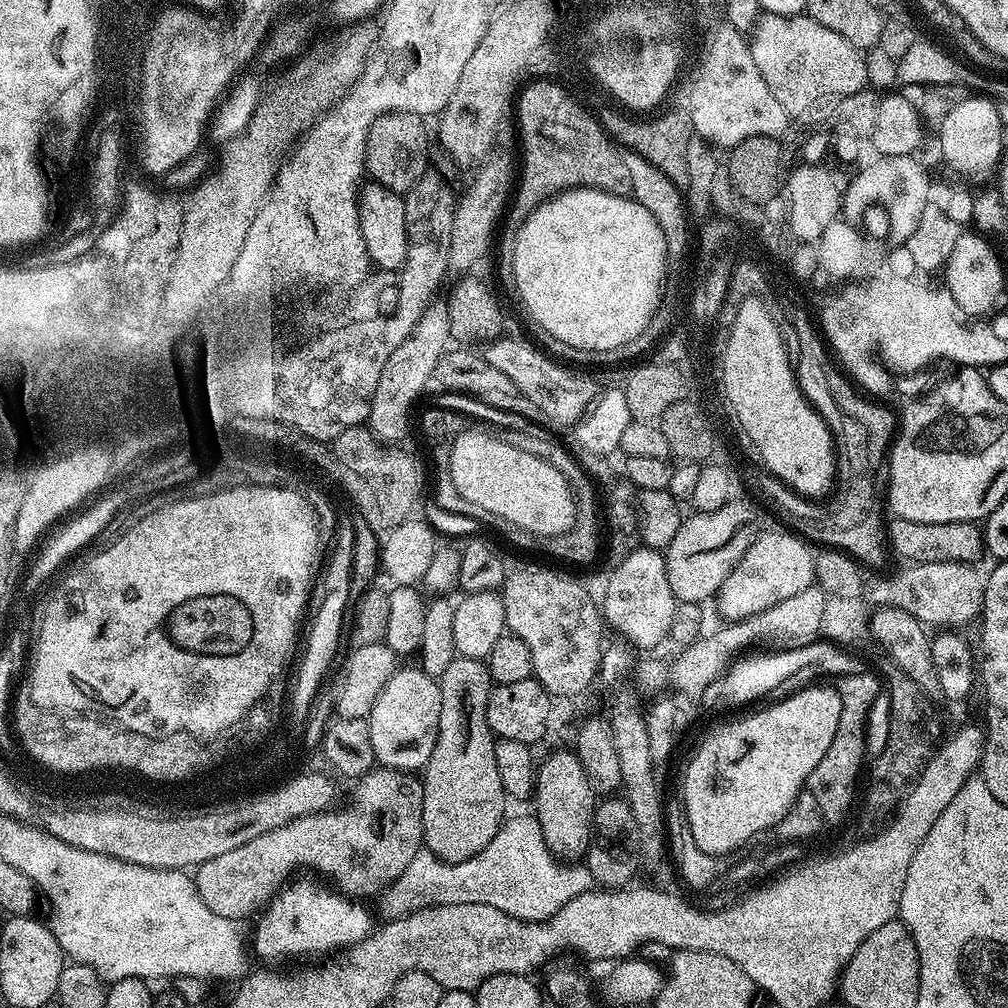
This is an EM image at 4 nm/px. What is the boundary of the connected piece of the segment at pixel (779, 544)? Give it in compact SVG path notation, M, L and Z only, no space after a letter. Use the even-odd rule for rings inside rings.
M764 530L764 532L753 539L752 545L744 551L741 557L724 579L720 586L720 591L714 597L714 605L725 617L725 621L741 620L750 618L750 614L762 614L762 610L770 610L774 602L782 602L782 598L790 598L793 594L798 594L811 586L815 577L813 566L814 552L807 548L802 541L792 532L792 530L782 530L782 538L774 538L774 530Z

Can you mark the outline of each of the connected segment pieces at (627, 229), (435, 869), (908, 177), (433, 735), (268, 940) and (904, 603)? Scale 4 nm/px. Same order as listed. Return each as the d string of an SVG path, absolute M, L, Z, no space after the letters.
M574 188L561 192L551 200L545 200L528 215L518 232L515 270L516 280L522 282L524 302L531 306L533 314L540 315L541 320L554 329L561 340L568 341L569 346L586 350L606 350L611 345L630 342L638 326L643 326L646 310L651 310L656 298L656 284L660 284L660 264L664 264L664 240L660 240L658 228L658 222L646 207L624 196L611 196L609 192L598 188Z
M528 814L528 816L516 816L513 820L512 817L505 819L492 841L478 854L474 854L474 858L466 858L466 862L448 864L427 850L414 854L410 866L406 866L400 877L379 893L381 916L379 919L384 922L397 920L423 908L481 904L494 906L494 910L502 910L502 914L510 914L519 920L545 920L556 914L563 904L578 898L578 894L589 891L593 884L592 875L588 873L587 867L573 866L553 856L542 838L542 826L535 815Z
M915 155L873 158L853 175L852 180L852 190L847 201L848 216L852 213L854 216L861 216L864 204L880 203L892 214L890 220L902 214L900 220L894 220L896 232L900 232L898 228L914 231L919 229L919 219L922 218L923 210L930 205L930 191L925 187L922 166Z
M419 666L397 667L390 682L386 682L382 694L378 694L378 702L374 702L370 714L366 717L370 726L373 757L388 768L423 769L438 738L438 718L441 710L440 685L433 677L427 676Z
M291 883L288 887L285 887L282 891L278 892L276 896L273 897L271 903L263 909L262 915L259 917L260 920L260 941L257 942L256 948L254 944L254 952L260 956L304 956L307 952L326 952L330 948L336 948L332 950L340 950L345 946L351 946L357 944L359 940L364 939L369 932L373 931L374 923L368 917L368 912L363 908L363 903L357 902L355 899L349 898L343 894L339 894L337 891L331 890L332 892L326 892L322 888L318 888L314 884L295 884Z
M962 562L908 564L892 577L882 574L876 584L868 588L865 600L876 608L906 610L906 614L910 614L925 626L937 624L937 629L940 630L960 630L971 625L981 615L984 607L985 577L982 572L980 576L976 567L975 563Z

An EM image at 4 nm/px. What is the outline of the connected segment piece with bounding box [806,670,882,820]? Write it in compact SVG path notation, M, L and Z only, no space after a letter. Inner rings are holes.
M872 670L860 674L841 676L835 681L834 687L838 698L841 699L841 713L838 714L838 730L834 730L830 747L818 762L816 774L807 782L806 791L814 794L814 802L818 802L818 810L825 808L830 817L839 817L842 820L849 815L845 807L851 791L852 776L862 776L864 764L864 723L872 712L872 703L876 695L882 692L882 680Z

